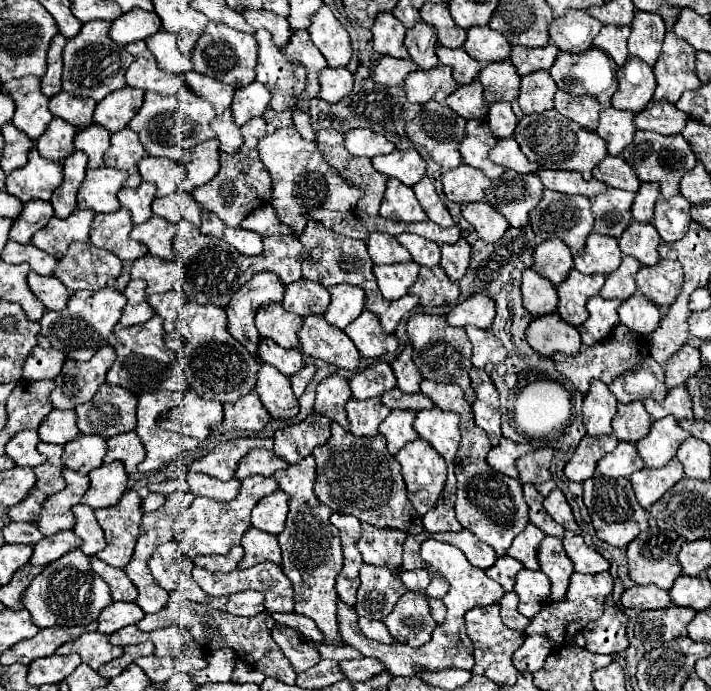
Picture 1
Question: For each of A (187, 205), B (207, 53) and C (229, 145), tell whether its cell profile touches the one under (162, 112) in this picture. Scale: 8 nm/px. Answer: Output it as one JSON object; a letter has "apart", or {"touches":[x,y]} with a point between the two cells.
{"A":"apart","B":"apart","C":{"touches":[211,127]}}

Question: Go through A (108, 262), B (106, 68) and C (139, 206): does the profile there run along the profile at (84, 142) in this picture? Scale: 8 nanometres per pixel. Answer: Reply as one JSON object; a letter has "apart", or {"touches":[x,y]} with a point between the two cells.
{"A":"apart","B":"apart","C":"apart"}

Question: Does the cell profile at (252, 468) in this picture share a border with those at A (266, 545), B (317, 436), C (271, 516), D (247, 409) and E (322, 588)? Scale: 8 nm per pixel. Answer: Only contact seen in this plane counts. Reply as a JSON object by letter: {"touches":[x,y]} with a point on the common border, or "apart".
{"A":"apart","B":{"touches":[280,457]},"C":"apart","D":"apart","E":{"touches":[280,469]}}

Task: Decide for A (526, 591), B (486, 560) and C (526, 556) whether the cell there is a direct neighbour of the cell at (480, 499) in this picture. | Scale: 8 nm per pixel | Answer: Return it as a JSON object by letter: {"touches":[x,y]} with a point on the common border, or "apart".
{"A":"apart","B":{"touches":[481,541]},"C":{"touches":[516,536]}}

